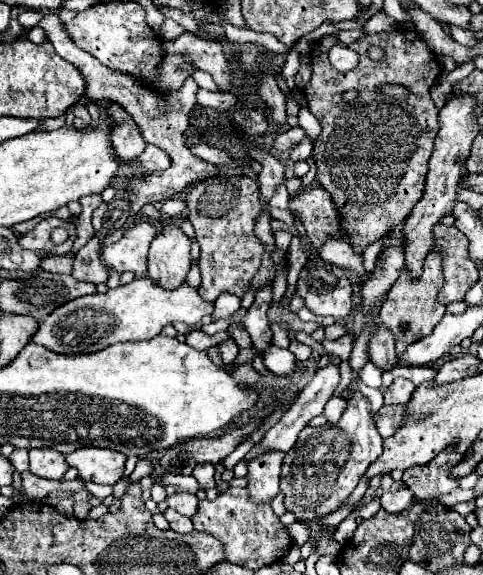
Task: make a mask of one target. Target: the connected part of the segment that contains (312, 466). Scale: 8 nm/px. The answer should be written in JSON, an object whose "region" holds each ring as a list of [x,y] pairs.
{"region":[[[380,321],[366,323],[362,333],[354,341],[354,349],[350,353],[350,367],[352,367],[352,383],[350,383],[350,401],[348,409],[340,417],[336,425],[322,425],[322,427],[306,427],[300,431],[296,445],[286,453],[282,475],[280,475],[280,489],[284,493],[284,505],[288,511],[296,515],[296,519],[314,521],[320,515],[336,511],[340,503],[354,491],[358,481],[364,477],[368,465],[382,453],[382,437],[372,421],[370,401],[356,389],[360,383],[360,369],[368,363],[368,345],[372,335],[380,329]]]}

